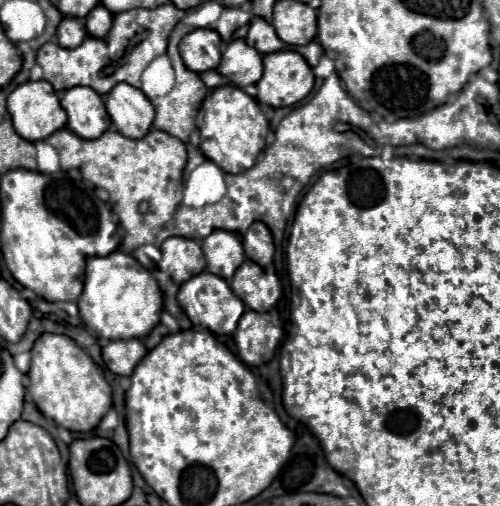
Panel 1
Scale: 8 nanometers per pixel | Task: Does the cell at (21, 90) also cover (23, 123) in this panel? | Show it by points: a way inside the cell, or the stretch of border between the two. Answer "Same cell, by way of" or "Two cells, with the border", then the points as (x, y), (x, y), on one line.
Same cell, by way of (19, 107)

